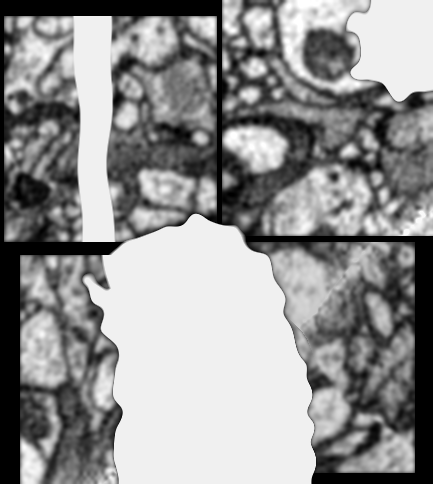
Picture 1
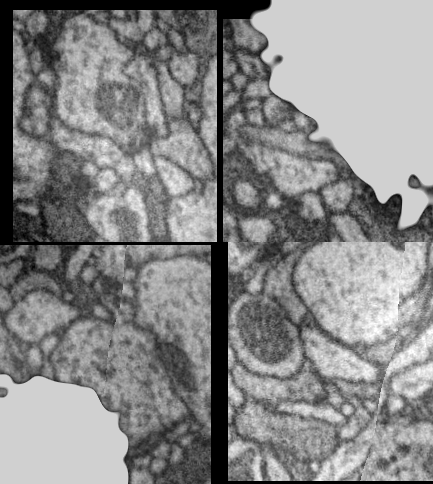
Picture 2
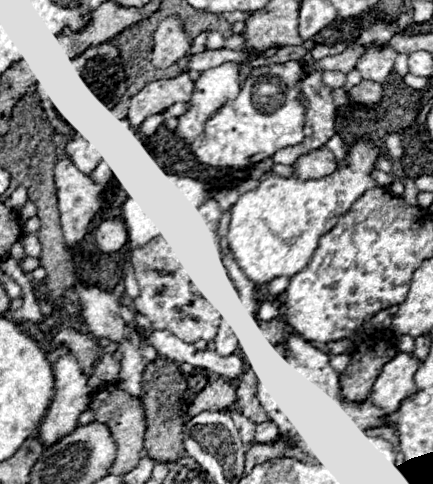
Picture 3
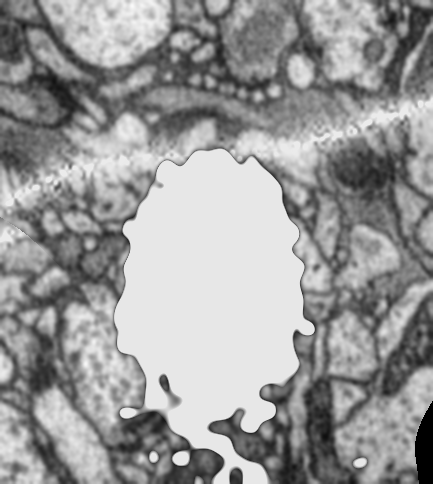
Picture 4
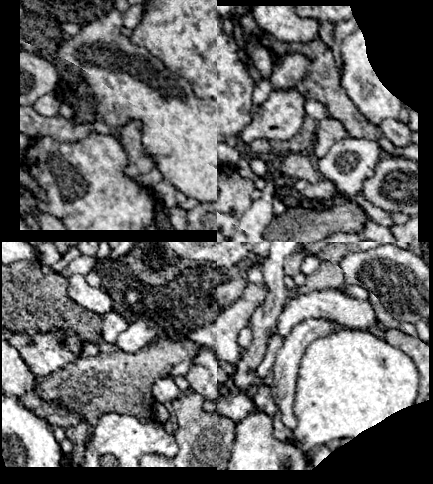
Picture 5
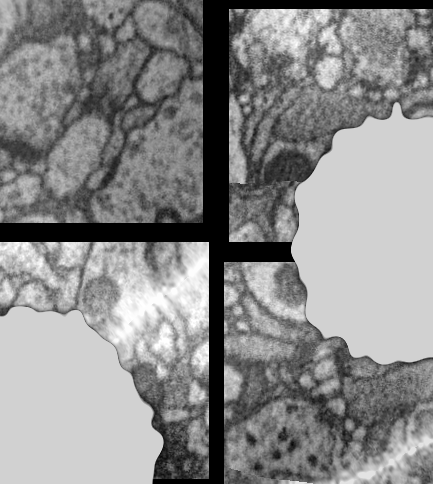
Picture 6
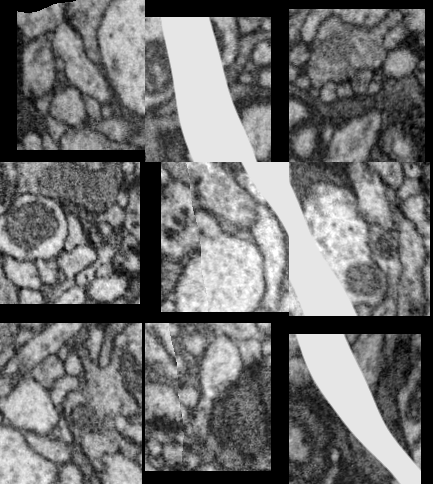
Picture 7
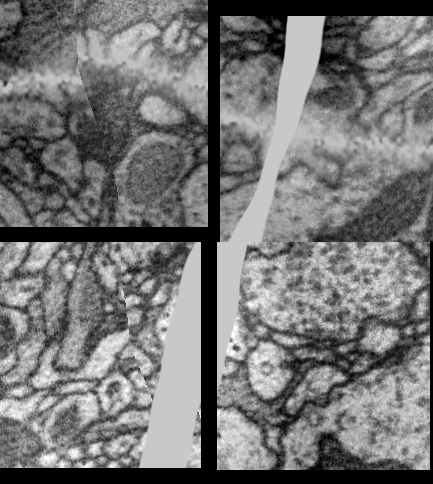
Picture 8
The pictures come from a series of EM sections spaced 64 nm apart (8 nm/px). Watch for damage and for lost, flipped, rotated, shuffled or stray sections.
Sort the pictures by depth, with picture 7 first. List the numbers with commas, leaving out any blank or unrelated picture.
7, 1, 6, 4, 3, 2, 5, 8

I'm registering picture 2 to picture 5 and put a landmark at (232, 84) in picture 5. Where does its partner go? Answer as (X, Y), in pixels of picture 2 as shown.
(71, 361)

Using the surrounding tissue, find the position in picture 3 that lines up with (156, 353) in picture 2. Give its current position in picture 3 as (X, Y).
(334, 233)

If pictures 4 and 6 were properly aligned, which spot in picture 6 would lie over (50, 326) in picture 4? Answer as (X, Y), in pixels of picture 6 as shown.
(99, 45)

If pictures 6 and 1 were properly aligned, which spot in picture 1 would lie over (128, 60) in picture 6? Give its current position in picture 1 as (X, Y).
(404, 358)

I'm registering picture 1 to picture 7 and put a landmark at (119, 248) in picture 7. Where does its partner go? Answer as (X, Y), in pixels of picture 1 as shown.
(378, 228)

